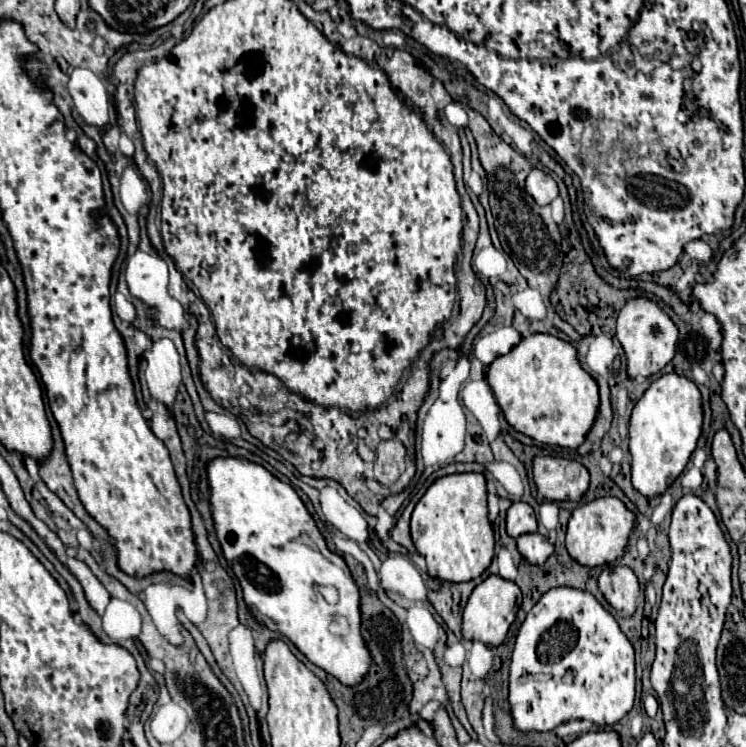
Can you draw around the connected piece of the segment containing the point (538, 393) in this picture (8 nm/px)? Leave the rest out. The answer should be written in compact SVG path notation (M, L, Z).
M535 333L521 339L519 345L515 345L507 355L497 357L489 365L487 381L495 393L495 399L511 427L515 427L519 433L529 435L531 439L547 445L559 445L567 449L577 449L593 429L599 413L599 385L597 381L581 367L577 359L577 349L553 335L547 333Z

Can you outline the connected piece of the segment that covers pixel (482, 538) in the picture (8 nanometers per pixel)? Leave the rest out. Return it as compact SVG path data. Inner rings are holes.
M483 473L445 475L427 489L411 515L411 537L417 551L425 557L431 577L461 583L479 577L491 565L495 533L487 513Z

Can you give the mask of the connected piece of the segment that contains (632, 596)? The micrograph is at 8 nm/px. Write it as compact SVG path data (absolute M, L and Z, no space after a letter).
M605 567L599 575L599 589L621 617L635 613L639 581L629 567Z

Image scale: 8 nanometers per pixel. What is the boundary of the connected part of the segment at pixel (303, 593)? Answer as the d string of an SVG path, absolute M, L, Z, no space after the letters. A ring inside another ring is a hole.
M219 457L209 463L207 473L211 485L211 509L213 509L215 531L223 555L241 583L243 599L251 615L265 627L289 637L311 663L325 669L329 675L341 679L345 687L357 687L357 683L361 683L361 679L365 679L365 675L369 673L369 647L365 647L365 639L361 639L359 587L357 583L353 583L353 577L349 575L349 567L345 567L345 559L327 547L323 535L319 533L313 517L309 515L305 503L295 493L295 489L279 481L265 467L245 459ZM319 585L333 585L339 591L337 605L329 605L321 597ZM333 615L343 615L349 619L351 629L343 639L333 637L327 629L327 623L329 619L333 619Z

